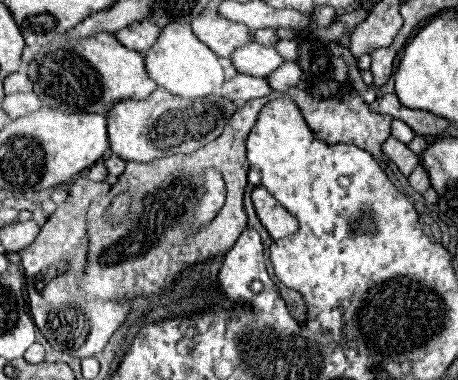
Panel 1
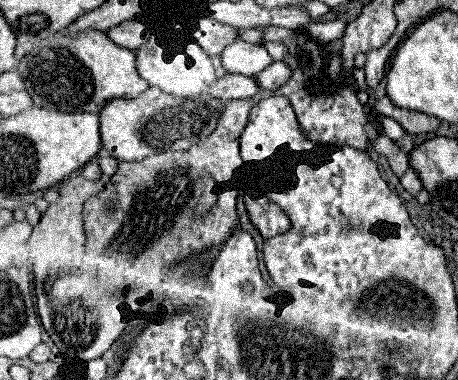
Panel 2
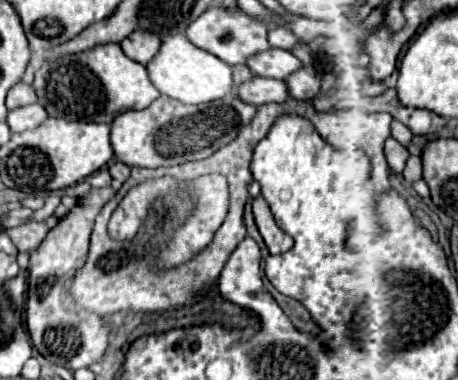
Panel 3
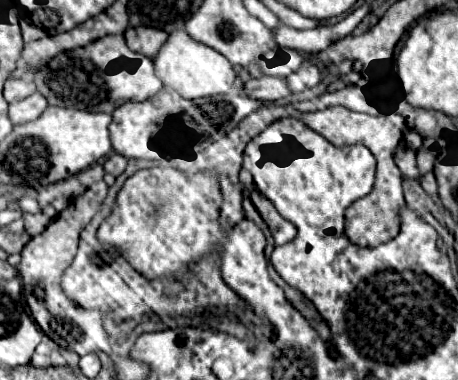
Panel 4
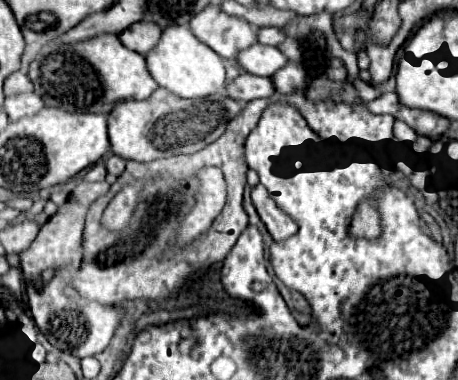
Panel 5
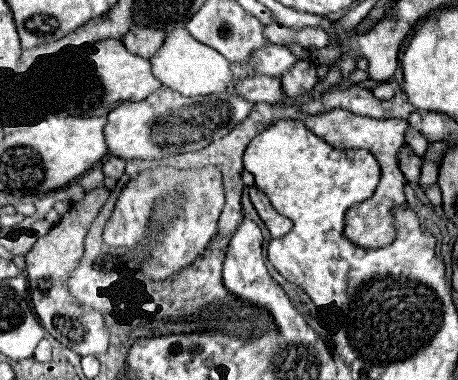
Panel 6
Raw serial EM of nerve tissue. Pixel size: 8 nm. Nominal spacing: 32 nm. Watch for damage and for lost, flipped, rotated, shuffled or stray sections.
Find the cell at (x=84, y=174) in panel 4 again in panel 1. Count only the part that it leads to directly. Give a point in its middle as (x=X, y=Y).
(x=98, y=172)

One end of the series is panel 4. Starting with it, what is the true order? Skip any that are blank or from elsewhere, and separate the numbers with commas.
4, 6, 3, 5, 1, 2

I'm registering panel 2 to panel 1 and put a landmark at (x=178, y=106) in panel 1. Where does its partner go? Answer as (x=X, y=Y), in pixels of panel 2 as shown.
(x=171, y=105)

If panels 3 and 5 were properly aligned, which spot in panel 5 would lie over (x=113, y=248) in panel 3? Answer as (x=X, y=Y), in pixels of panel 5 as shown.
(x=106, y=245)

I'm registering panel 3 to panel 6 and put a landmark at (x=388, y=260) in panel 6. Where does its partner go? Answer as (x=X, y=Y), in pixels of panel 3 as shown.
(x=385, y=252)

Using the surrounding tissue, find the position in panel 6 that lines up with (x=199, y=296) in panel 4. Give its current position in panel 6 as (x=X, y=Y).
(x=198, y=303)

